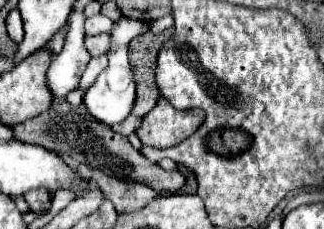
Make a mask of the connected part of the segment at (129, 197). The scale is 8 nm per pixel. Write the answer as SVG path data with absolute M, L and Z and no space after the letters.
M97 169L91 175L91 185L99 187L103 191L103 195L115 205L115 209L119 213L129 213L129 211L141 209L157 197L157 193L147 185L127 183L127 181L109 177Z

